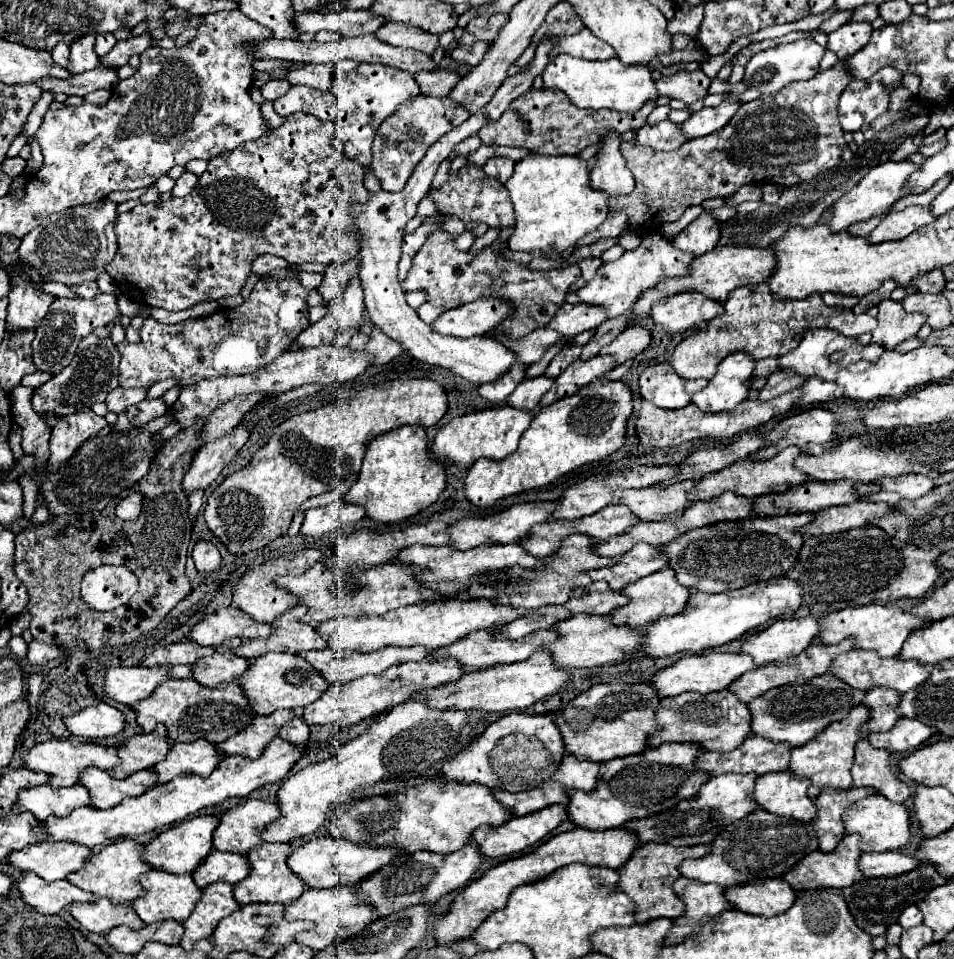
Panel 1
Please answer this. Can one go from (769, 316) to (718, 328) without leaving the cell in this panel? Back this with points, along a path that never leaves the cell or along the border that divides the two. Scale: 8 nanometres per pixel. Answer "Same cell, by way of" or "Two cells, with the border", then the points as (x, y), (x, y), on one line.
Same cell, by way of (743, 317)

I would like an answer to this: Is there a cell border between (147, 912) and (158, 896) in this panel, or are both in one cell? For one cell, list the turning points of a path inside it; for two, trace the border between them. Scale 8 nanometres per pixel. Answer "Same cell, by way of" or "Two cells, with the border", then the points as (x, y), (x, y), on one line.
Same cell, by way of (154, 909)

